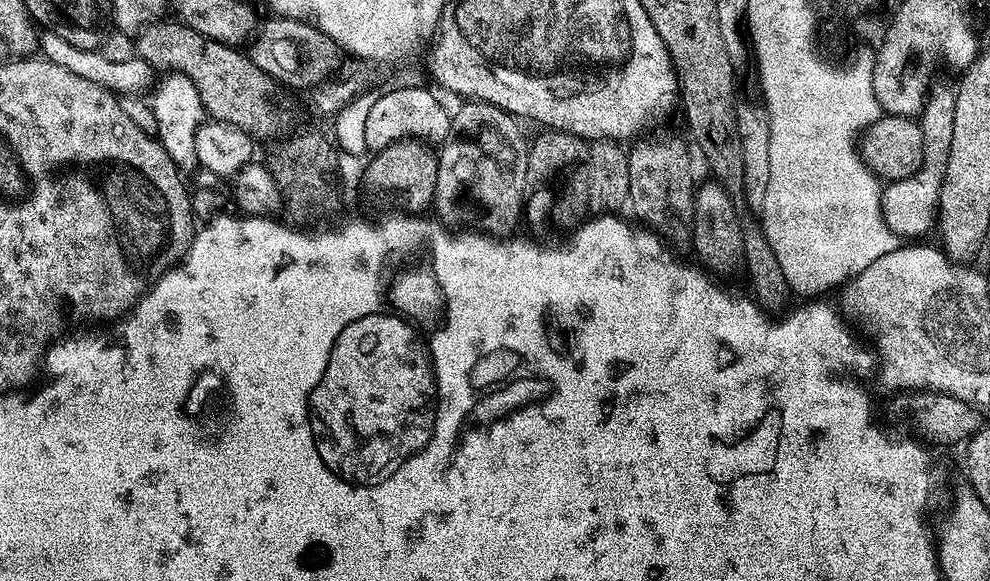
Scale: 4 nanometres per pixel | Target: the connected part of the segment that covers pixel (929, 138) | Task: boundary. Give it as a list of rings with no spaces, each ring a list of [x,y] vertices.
[[[933,85],[918,118],[922,130],[922,166],[908,178],[891,181],[881,193],[882,208],[887,226],[899,239],[918,240],[935,227],[939,217],[942,182],[950,156],[954,133],[956,93],[946,86]]]

